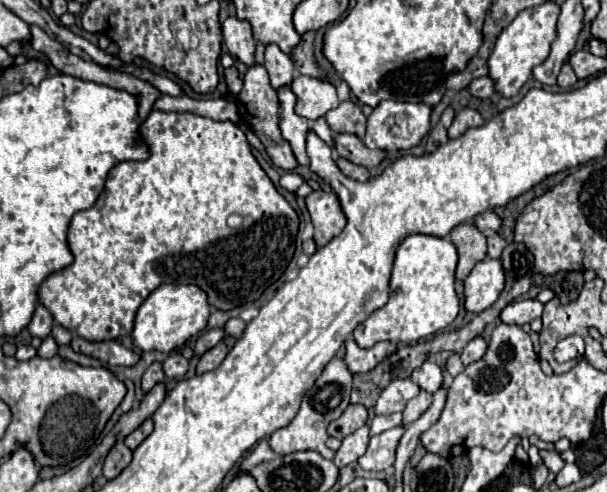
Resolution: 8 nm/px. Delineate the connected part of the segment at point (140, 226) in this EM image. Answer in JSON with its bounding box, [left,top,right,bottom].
[38,110,300,342]

